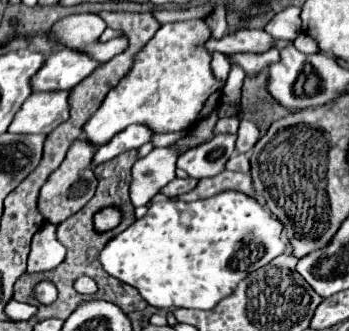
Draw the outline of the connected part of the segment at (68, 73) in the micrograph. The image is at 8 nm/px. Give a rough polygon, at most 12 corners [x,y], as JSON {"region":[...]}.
{"region":[[53,49],[31,91],[69,91],[99,61]]}

